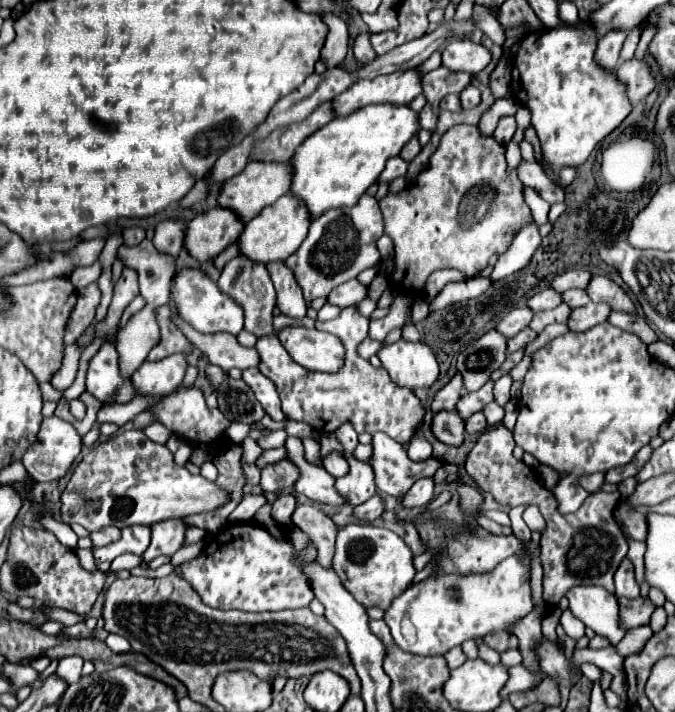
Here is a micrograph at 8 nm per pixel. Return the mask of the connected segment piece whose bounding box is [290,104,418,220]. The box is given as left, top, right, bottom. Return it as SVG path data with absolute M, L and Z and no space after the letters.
M374 104L360 108L358 112L334 118L324 128L316 130L300 148L296 148L292 166L292 186L294 194L304 206L308 206L310 220L318 218L322 212L342 206L354 206L358 198L378 182L388 158L398 156L402 146L418 130L418 114L408 106Z

